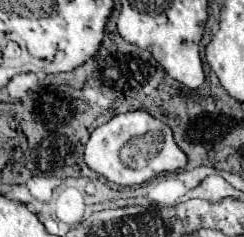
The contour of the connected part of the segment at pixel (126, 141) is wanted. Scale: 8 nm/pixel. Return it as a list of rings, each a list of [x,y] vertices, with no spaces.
[[[131,110],[131,112],[125,112],[125,114],[113,116],[107,124],[99,126],[91,134],[89,144],[85,146],[85,162],[87,162],[87,166],[91,170],[95,170],[97,174],[105,176],[113,184],[119,184],[119,186],[139,186],[139,184],[147,182],[149,178],[153,178],[153,176],[157,176],[161,172],[173,172],[173,170],[185,168],[187,166],[187,156],[177,146],[177,142],[173,138],[173,130],[165,122],[161,122],[159,118],[151,116],[145,110]]]

